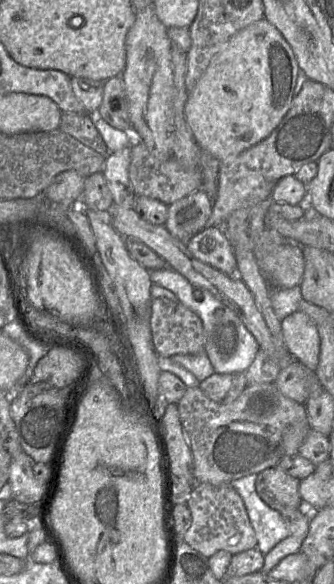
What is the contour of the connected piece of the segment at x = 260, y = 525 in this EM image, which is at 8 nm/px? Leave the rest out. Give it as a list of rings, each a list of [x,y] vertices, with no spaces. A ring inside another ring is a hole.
[[[257,474],[234,480],[231,485],[242,498],[257,540],[257,549],[266,555],[279,542],[288,538],[280,512],[269,507],[257,494]]]

